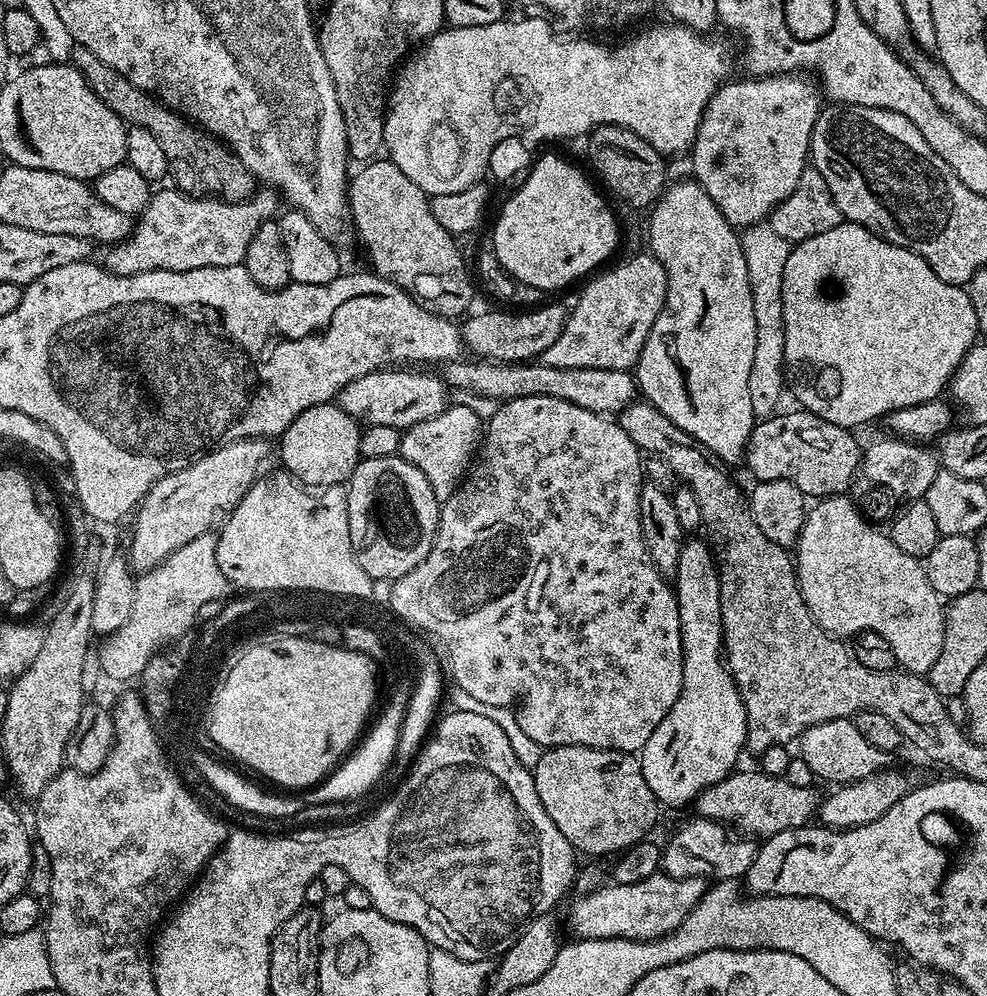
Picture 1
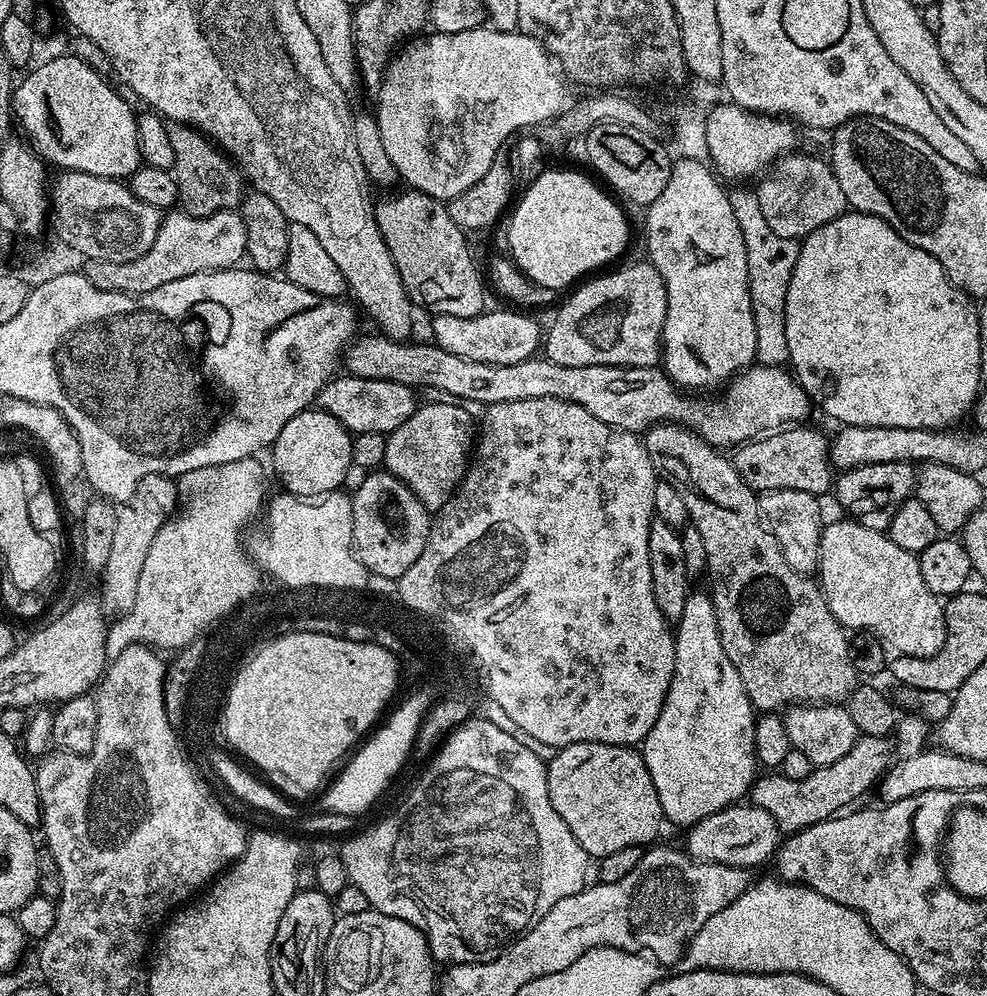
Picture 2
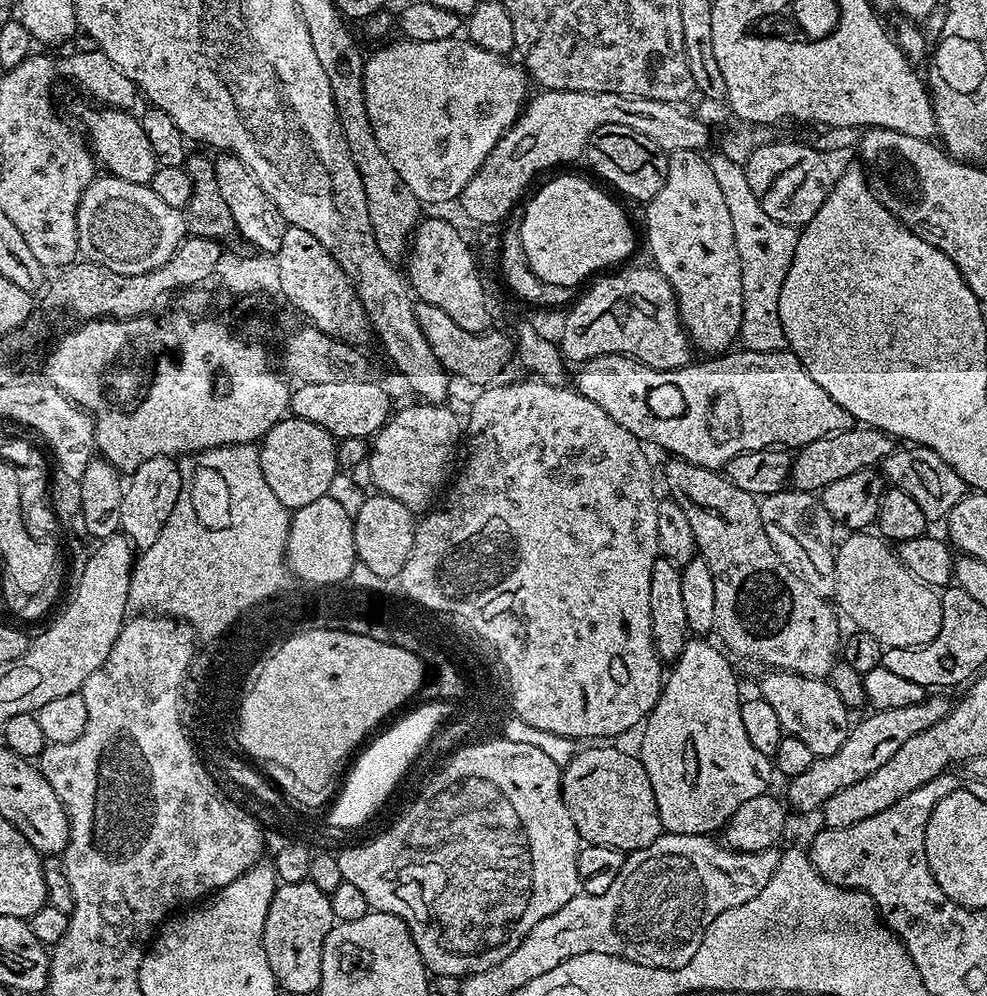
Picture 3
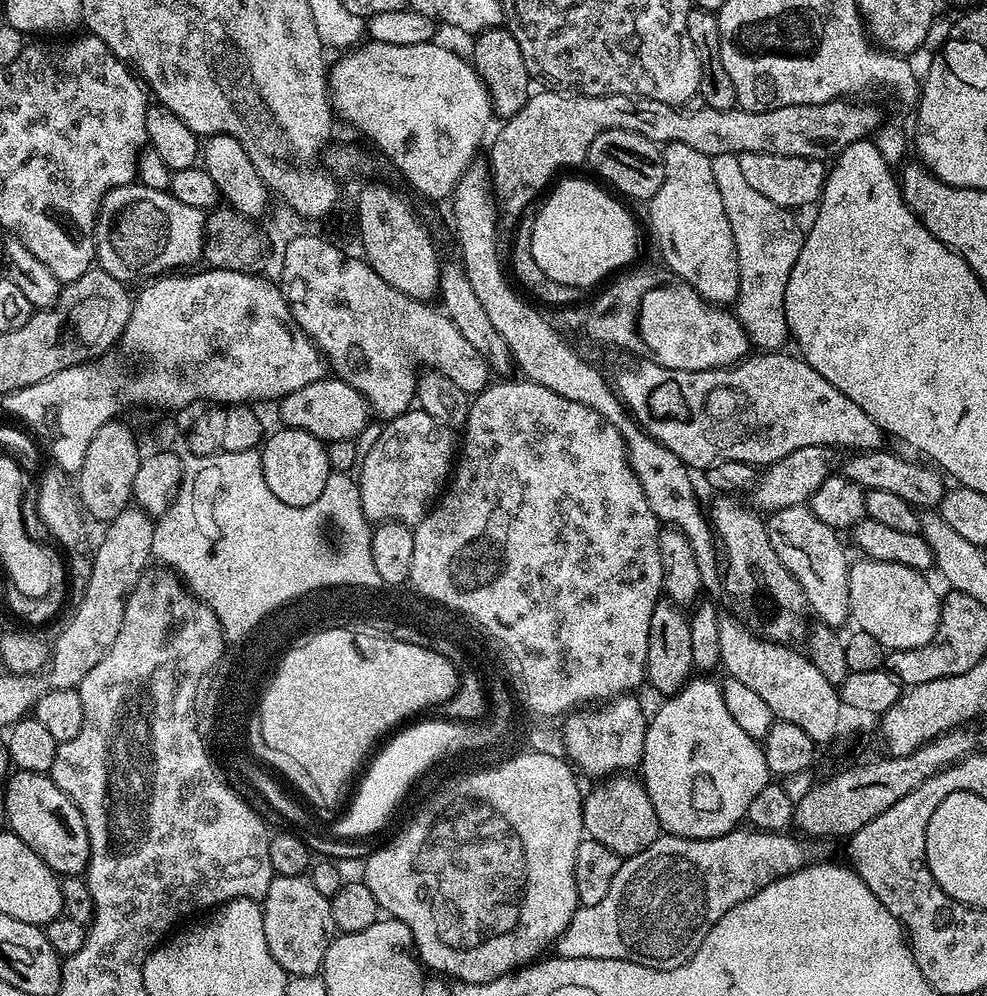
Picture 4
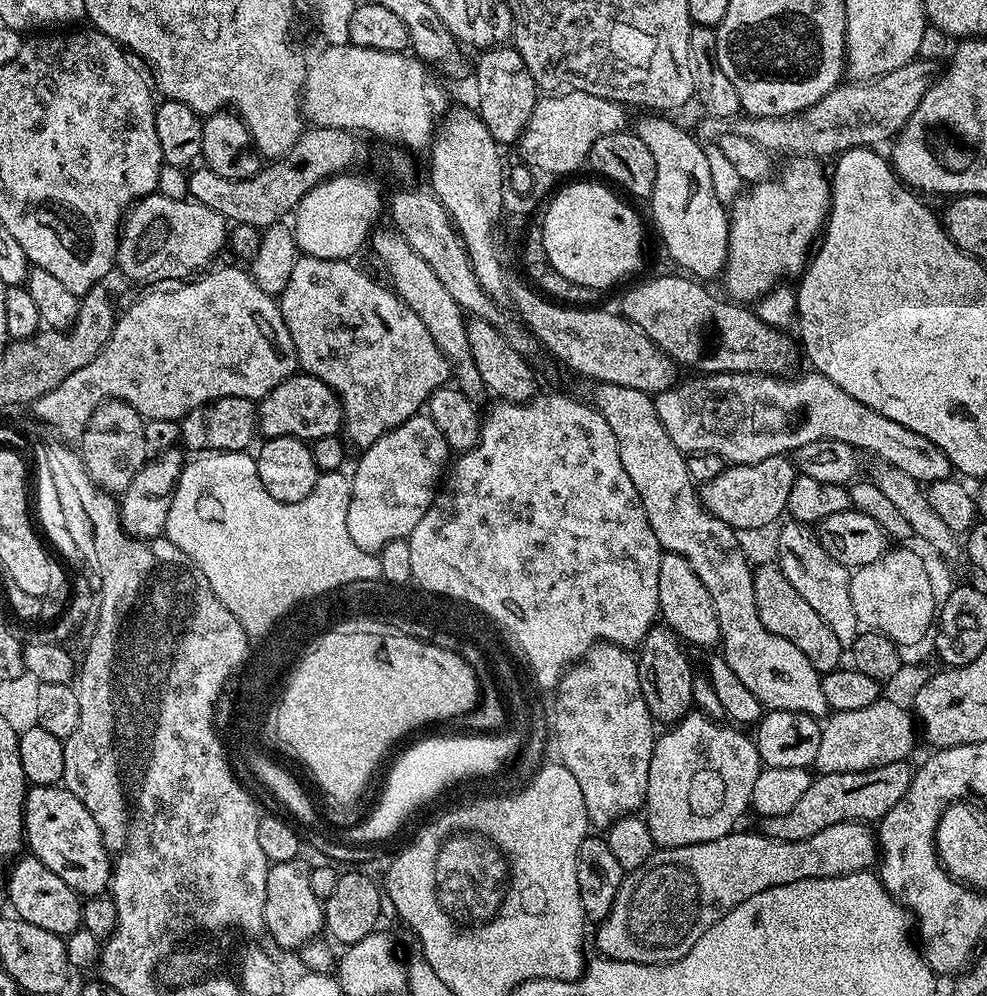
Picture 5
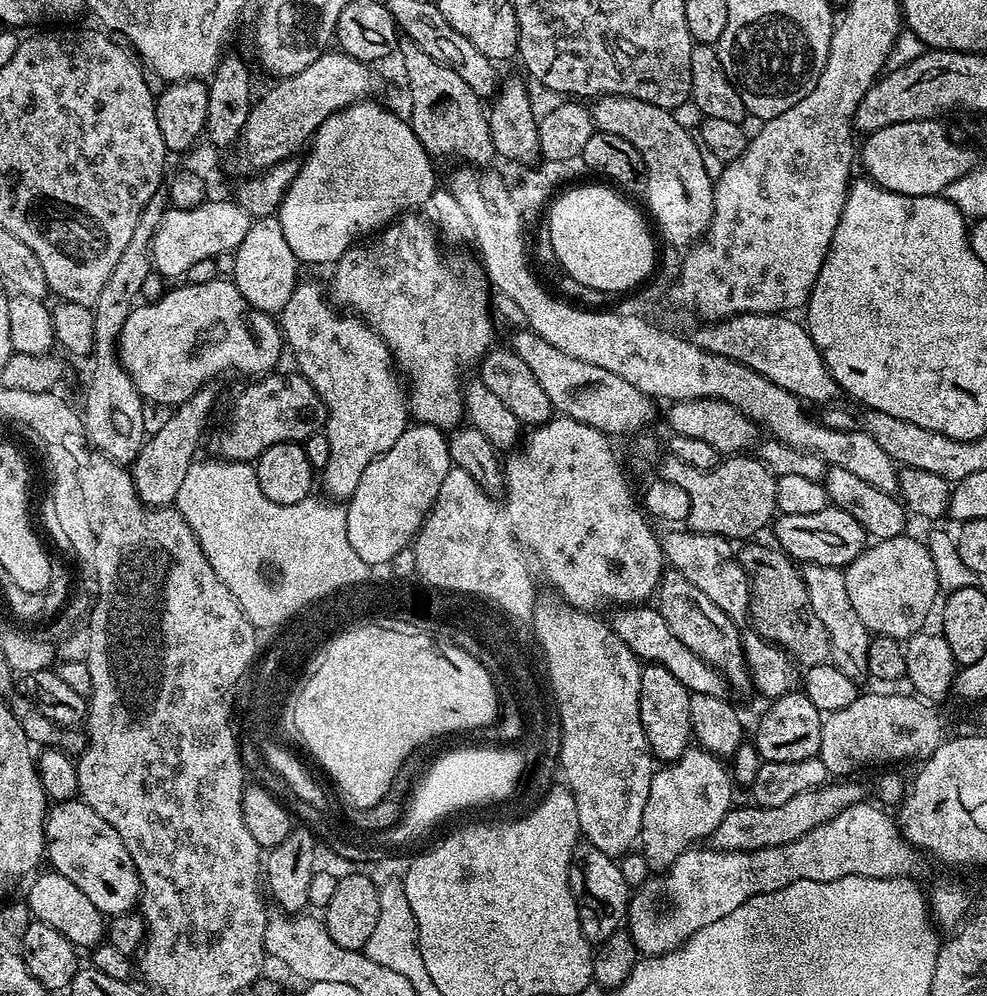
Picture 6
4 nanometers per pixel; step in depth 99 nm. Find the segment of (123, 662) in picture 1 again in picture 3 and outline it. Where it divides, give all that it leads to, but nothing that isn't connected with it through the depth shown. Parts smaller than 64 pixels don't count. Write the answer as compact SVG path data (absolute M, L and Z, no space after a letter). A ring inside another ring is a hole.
M227 444L224 448L207 448L205 452L195 453L191 457L192 468L196 473L183 485L180 497L174 505L174 510L166 519L162 526L158 538L149 548L143 549L135 557L132 565L132 577L130 578L130 594L128 595L128 606L136 614L165 614L171 616L180 613L187 616L189 620L196 623L199 629L204 630L207 635L215 635L224 628L224 621L232 620L241 608L247 608L252 601L260 600L261 597L268 596L273 589L277 588L284 580L284 568L282 564L286 560L288 550L288 526L290 523L289 509L274 498L274 493L270 490L266 478L262 474L262 462L260 461L260 449L256 444ZM209 616L218 616L215 620L208 620Z

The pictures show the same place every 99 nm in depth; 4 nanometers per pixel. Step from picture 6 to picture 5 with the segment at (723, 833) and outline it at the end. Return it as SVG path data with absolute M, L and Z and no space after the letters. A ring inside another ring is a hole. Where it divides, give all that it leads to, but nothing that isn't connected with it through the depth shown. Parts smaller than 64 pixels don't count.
M896 761L892 765L882 765L856 773L832 773L817 775L810 790L786 814L774 814L763 817L763 835L782 842L798 842L826 830L826 826L838 826L838 822L858 820L878 822L906 794L912 781L913 765L905 761Z

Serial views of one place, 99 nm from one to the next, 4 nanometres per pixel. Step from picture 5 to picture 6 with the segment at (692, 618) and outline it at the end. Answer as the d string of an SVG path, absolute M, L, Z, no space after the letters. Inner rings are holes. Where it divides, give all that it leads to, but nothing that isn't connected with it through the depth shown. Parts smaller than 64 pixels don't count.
M672 569L661 573L657 598L656 607L680 642L702 657L708 665L718 669L733 691L748 690L751 687L744 647L741 646L742 632L734 620L723 614L698 586L691 585L682 574Z

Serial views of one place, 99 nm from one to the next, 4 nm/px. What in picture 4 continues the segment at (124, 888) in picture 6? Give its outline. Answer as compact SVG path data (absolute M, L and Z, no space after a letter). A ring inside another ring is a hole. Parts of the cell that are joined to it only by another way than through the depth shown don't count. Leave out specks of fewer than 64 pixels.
M13 771L8 777L8 783L3 785L2 792L4 816L8 819L7 827L18 838L22 838L22 842L26 842L26 846L30 846L30 850L34 850L34 854L38 854L38 858L46 862L46 866L50 866L53 872L61 877L87 873L90 862L90 838L86 834L86 822L82 822L78 806L74 806L72 799L53 782L51 775L42 772Z

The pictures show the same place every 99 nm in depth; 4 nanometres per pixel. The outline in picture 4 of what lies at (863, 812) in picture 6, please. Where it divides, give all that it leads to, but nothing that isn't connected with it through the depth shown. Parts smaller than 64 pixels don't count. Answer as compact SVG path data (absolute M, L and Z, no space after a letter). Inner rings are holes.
M733 830L718 838L691 840L681 836L661 835L644 852L629 856L610 886L610 894L598 906L580 906L572 921L554 948L563 959L614 958L634 962L638 966L674 970L680 968L702 946L706 934L734 906L746 902L775 880L786 878L809 863L808 848L803 839L795 840L792 834Z

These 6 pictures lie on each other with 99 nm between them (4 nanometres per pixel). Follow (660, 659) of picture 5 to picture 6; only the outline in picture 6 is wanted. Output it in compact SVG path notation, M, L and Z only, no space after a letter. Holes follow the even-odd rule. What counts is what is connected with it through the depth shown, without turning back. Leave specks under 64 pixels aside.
M645 663L640 669L642 690L640 691L640 721L646 734L646 742L653 757L660 762L677 760L693 743L690 726L690 694L670 670L661 664Z

